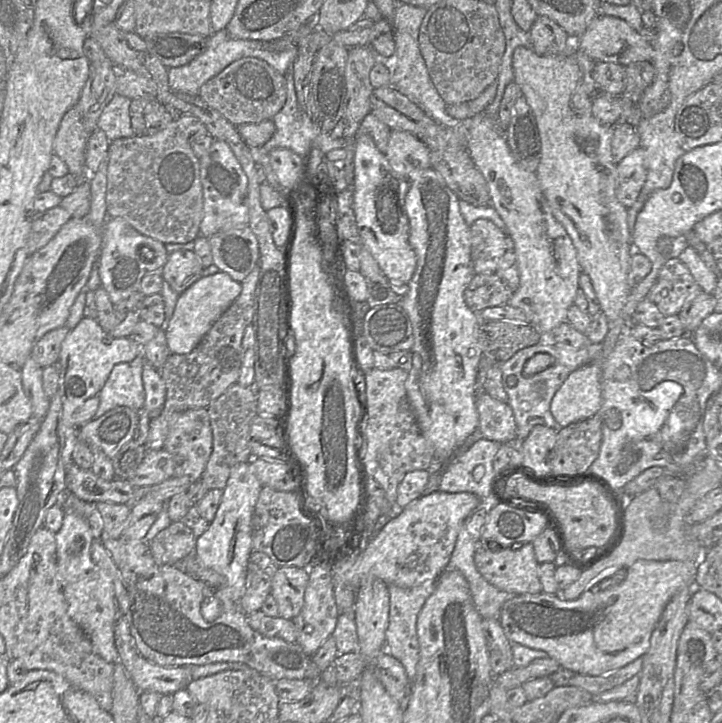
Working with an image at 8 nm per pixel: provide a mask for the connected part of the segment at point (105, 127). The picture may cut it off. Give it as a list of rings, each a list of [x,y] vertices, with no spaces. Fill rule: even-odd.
[[[115,94],[103,109],[97,122],[97,128],[105,132],[110,142],[118,138],[134,136],[130,103],[129,98]]]

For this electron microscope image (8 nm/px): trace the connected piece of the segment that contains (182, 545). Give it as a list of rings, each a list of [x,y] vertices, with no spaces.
[[[172,522],[148,542],[158,565],[179,563],[196,547],[197,537],[183,522]]]

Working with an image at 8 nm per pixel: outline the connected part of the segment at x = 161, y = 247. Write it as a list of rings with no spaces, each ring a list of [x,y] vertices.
[[[108,217],[102,226],[102,247],[98,260],[98,272],[102,286],[114,308],[125,308],[124,301],[139,291],[140,282],[147,274],[160,272],[167,262],[165,244],[135,230],[122,218]]]

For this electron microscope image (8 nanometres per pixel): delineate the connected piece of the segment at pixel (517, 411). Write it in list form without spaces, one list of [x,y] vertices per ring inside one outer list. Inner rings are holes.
[[[543,337],[538,344],[519,350],[509,360],[499,363],[503,375],[503,386],[508,395],[507,403],[515,417],[517,441],[524,440],[536,425],[544,425],[557,432],[562,428],[550,411],[550,404],[555,393],[571,372],[590,363],[600,355],[602,349],[602,343],[588,342],[577,349],[566,344],[555,343],[548,337]],[[538,353],[550,355],[552,357],[551,365],[532,376],[524,375],[523,369],[526,362]]]

